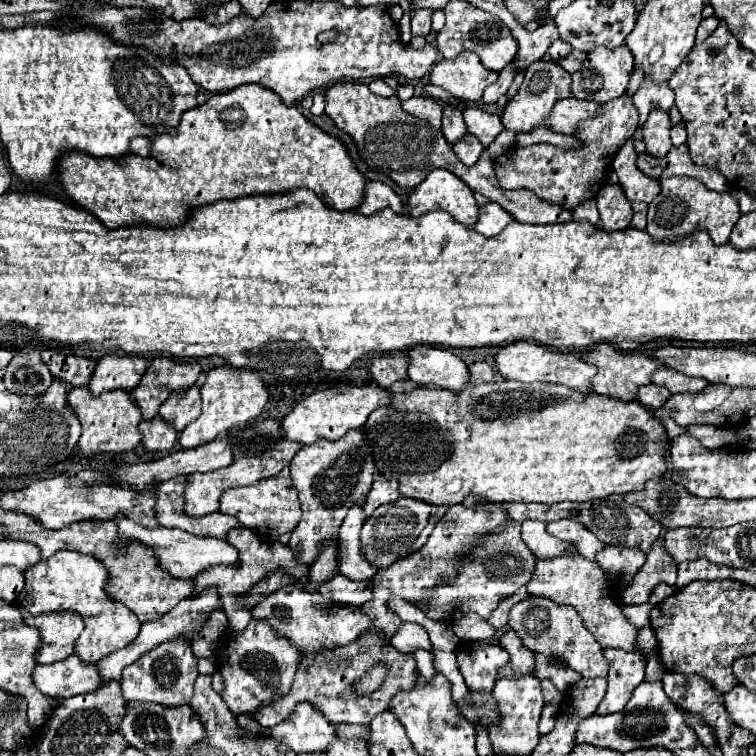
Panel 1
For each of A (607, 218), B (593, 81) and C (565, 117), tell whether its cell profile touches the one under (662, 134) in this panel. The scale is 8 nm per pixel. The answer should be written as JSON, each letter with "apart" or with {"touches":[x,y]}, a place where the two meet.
{"A":"apart","B":"apart","C":"apart"}

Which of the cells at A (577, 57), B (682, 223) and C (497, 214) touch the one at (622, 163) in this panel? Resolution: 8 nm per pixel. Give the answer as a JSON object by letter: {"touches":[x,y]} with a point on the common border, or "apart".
{"A":"apart","B":{"touches":[658,193]},"C":"apart"}

